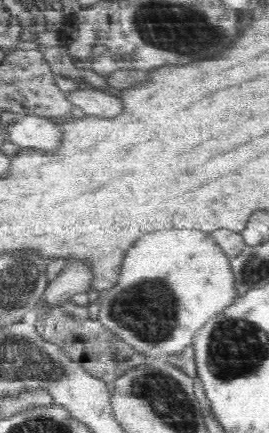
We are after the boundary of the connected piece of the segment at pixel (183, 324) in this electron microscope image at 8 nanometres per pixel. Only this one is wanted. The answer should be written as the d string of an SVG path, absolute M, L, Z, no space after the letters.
M169 229L169 231L157 231L157 233L147 233L147 235L141 235L139 241L133 243L133 247L127 251L125 255L125 261L123 261L123 269L119 274L117 283L109 288L99 298L98 303L100 305L98 319L101 320L103 326L107 329L111 329L116 336L121 337L125 342L131 344L135 350L149 355L153 353L153 357L157 357L159 353L177 353L181 349L185 349L194 341L199 329L212 319L217 313L221 313L223 309L233 305L233 302L238 296L236 288L236 277L232 270L232 260L225 250L211 237L211 234L201 233L201 231L195 231L195 229Z

